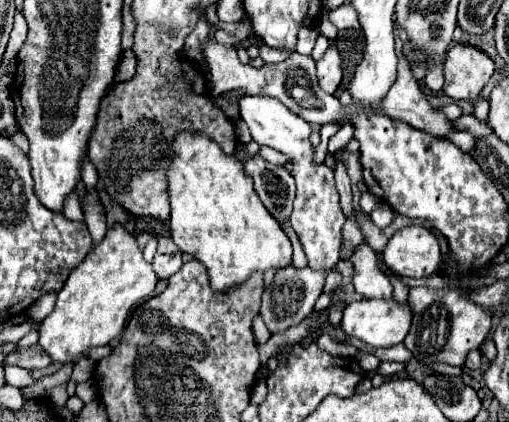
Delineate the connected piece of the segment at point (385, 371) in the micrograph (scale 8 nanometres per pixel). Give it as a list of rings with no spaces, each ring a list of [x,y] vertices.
[[[381,362],[381,366],[373,372],[373,376],[375,376],[375,374],[381,374],[381,376],[389,378],[389,376],[393,376],[393,374],[401,372],[401,370],[403,370],[403,366],[405,366],[405,364],[401,364],[401,362]]]

